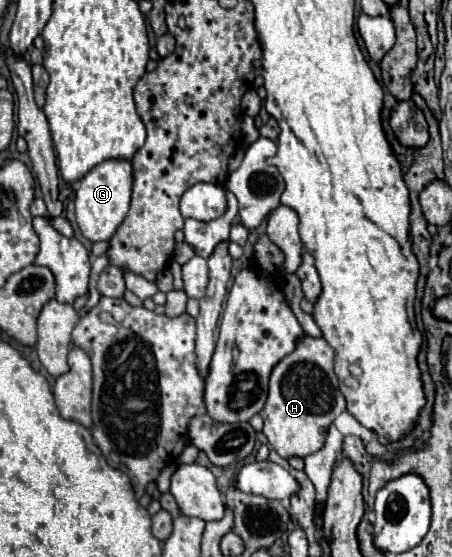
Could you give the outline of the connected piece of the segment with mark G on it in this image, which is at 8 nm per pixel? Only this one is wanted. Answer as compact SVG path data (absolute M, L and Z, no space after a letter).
M125 158L103 160L81 178L75 190L75 216L85 238L97 242L97 240L109 240L115 234L117 226L127 216L131 186L133 186L133 166Z

